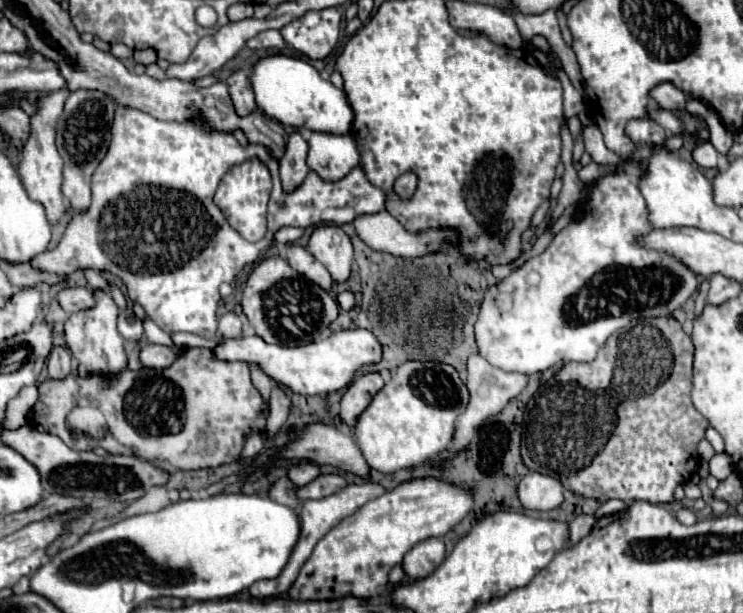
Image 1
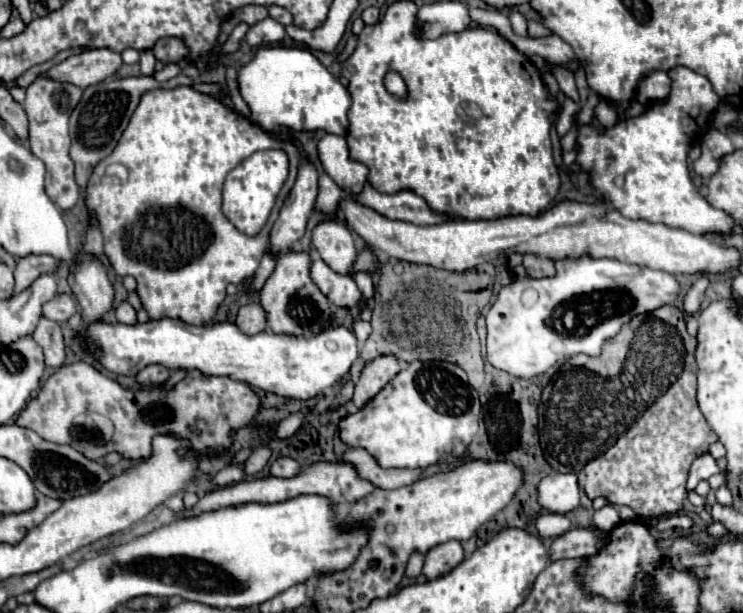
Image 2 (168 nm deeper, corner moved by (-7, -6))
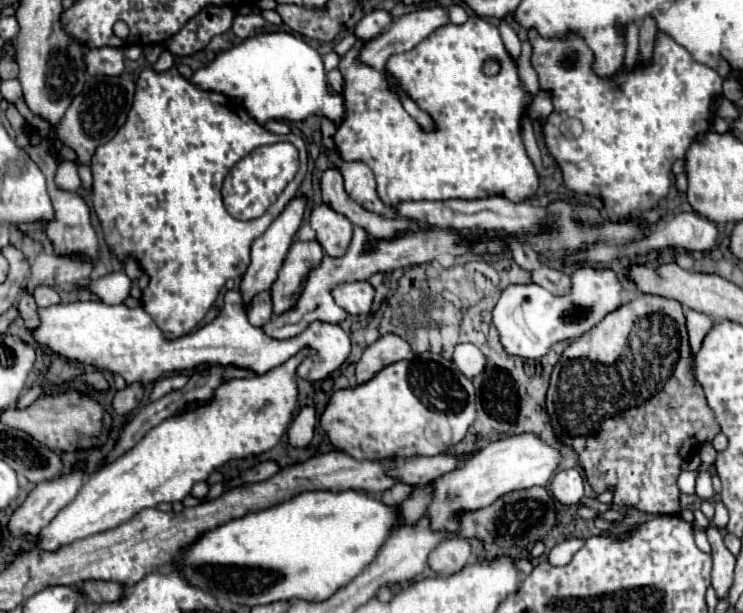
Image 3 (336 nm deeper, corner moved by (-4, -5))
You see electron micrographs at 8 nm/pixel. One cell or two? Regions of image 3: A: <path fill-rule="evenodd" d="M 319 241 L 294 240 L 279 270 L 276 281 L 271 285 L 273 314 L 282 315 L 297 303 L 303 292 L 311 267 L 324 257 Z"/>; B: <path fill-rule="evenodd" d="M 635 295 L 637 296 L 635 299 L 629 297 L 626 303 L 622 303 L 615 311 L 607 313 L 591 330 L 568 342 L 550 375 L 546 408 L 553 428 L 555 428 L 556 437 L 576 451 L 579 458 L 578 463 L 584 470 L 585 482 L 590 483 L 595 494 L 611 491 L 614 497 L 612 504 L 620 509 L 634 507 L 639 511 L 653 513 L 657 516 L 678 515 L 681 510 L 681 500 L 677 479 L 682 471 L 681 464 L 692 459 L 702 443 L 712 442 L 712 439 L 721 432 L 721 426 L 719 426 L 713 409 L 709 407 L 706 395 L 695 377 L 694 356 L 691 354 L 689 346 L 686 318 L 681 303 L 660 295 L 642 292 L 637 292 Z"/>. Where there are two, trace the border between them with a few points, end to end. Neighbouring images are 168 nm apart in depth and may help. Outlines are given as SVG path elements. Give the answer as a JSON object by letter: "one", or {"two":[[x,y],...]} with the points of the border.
{"A":"one","B":"one"}

